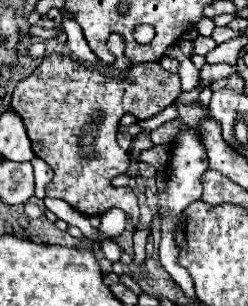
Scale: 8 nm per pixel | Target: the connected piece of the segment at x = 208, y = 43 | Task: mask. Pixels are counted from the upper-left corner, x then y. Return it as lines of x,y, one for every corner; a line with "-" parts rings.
197,36
193,40
193,54
201,54
205,56
209,50
215,48
215,40
213,38
205,38
205,36

